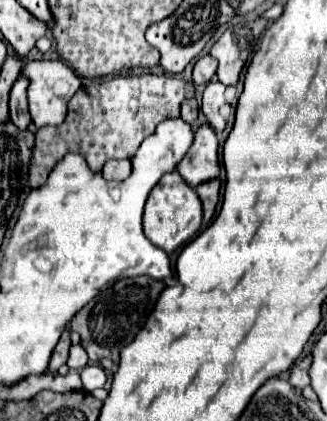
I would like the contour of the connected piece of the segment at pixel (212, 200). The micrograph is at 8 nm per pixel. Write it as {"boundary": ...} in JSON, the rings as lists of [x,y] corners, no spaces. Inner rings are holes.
{"boundary":[[[211,179],[207,183],[201,183],[195,191],[203,203],[203,219],[205,219],[205,223],[209,223],[215,215],[217,203],[219,203],[219,179]]]}

